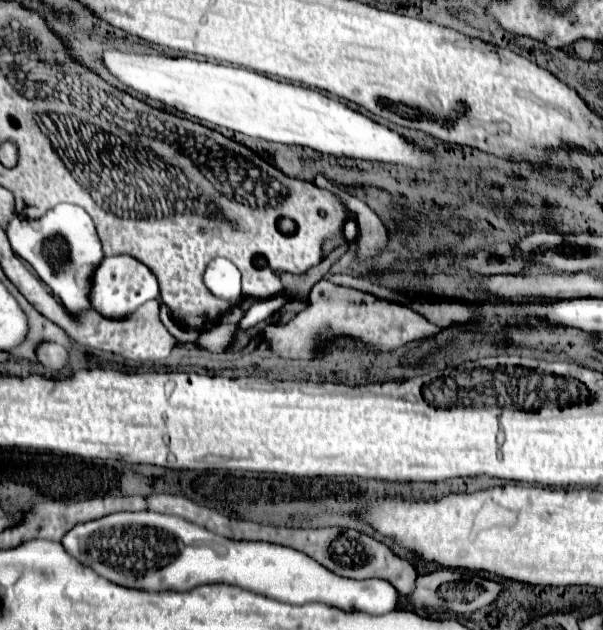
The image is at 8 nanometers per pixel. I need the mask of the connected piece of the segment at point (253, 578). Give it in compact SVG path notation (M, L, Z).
M152 510L116 512L78 524L66 532L60 544L70 556L90 566L102 578L126 588L184 592L208 582L226 582L286 604L324 602L342 610L364 610L368 614L396 610L400 600L398 590L392 584L386 584L386 580L346 580L294 548L270 542L226 540L178 516Z

